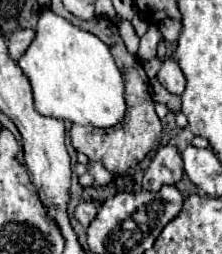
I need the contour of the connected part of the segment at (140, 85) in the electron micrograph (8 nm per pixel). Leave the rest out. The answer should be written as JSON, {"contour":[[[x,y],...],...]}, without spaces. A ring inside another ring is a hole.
{"contour":[[[93,17],[91,21],[81,21],[75,19],[75,25],[79,25],[85,31],[91,31],[93,35],[97,35],[103,43],[109,45],[117,67],[123,73],[125,79],[125,97],[127,97],[127,113],[125,113],[125,121],[121,121],[117,127],[109,127],[109,129],[95,129],[95,127],[81,127],[81,125],[73,125],[71,127],[71,143],[77,151],[85,153],[91,161],[99,161],[107,171],[113,173],[125,173],[131,167],[137,167],[147,153],[153,149],[153,145],[157,143],[159,135],[161,135],[161,121],[155,113],[155,103],[149,95],[149,85],[147,85],[147,77],[145,71],[141,67],[141,61],[137,57],[133,57],[127,49],[125,43],[117,31],[117,25],[109,19],[103,17]]]}

